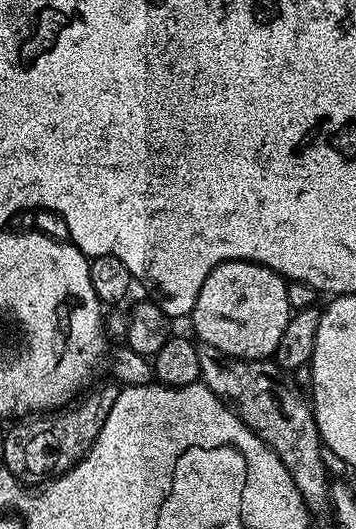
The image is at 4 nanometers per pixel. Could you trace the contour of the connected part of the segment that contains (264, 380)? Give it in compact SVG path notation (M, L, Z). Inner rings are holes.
M205 345L198 347L200 357L201 382L206 384L212 393L222 398L222 402L229 405L234 414L238 415L265 443L270 446L280 457L284 469L288 469L288 477L296 481L296 489L300 489L303 501L306 502L306 509L311 513L317 513L331 506L330 485L332 476L326 472L326 463L322 460L324 456L324 444L318 435L318 426L314 420L314 408L311 400L306 399L298 392L298 387L293 383L293 378L288 377L277 363L264 359L237 359L231 355L222 355L219 351Z

